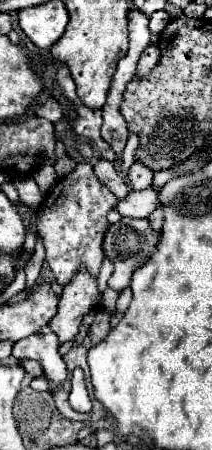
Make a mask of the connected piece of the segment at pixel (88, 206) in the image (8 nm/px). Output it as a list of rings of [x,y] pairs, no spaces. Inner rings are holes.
[[[80,163],[48,193],[42,203],[38,233],[44,237],[46,263],[52,269],[58,285],[64,287],[80,271],[80,267],[84,267],[92,277],[98,275],[104,261],[102,237],[104,227],[108,227],[106,215],[110,209],[116,207],[116,203],[118,197],[94,177],[90,163]]]

